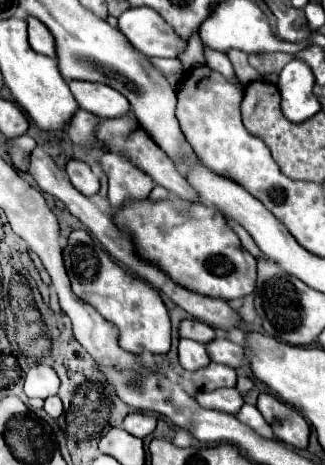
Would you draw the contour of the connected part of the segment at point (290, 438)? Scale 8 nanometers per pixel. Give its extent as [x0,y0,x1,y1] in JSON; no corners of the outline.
[257,393,309,449]

